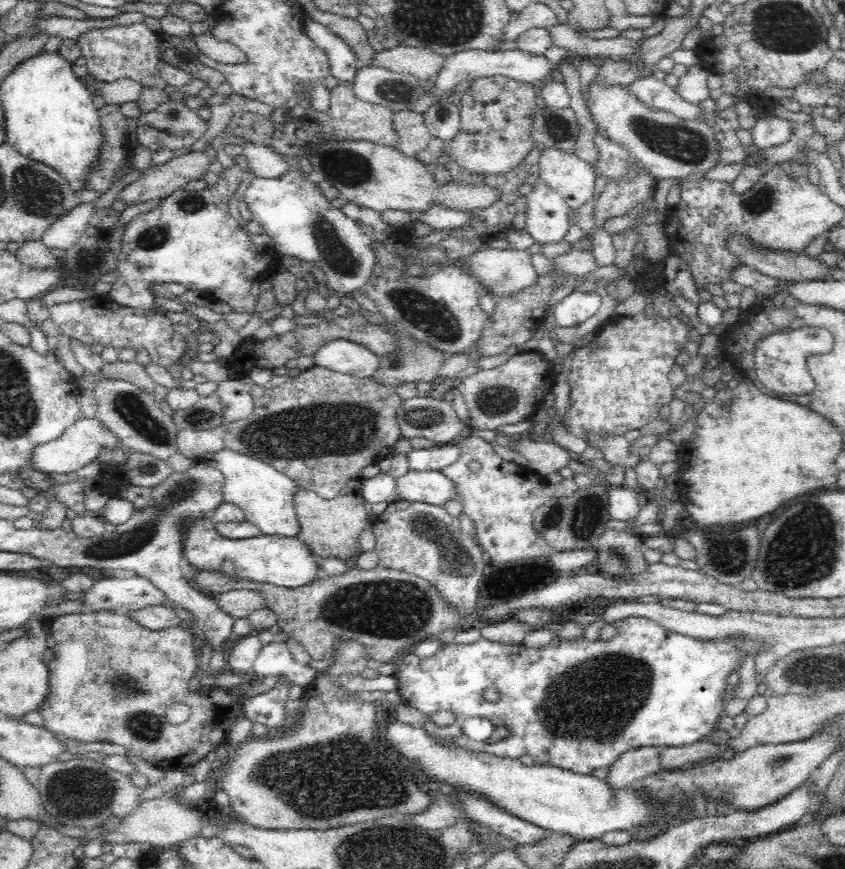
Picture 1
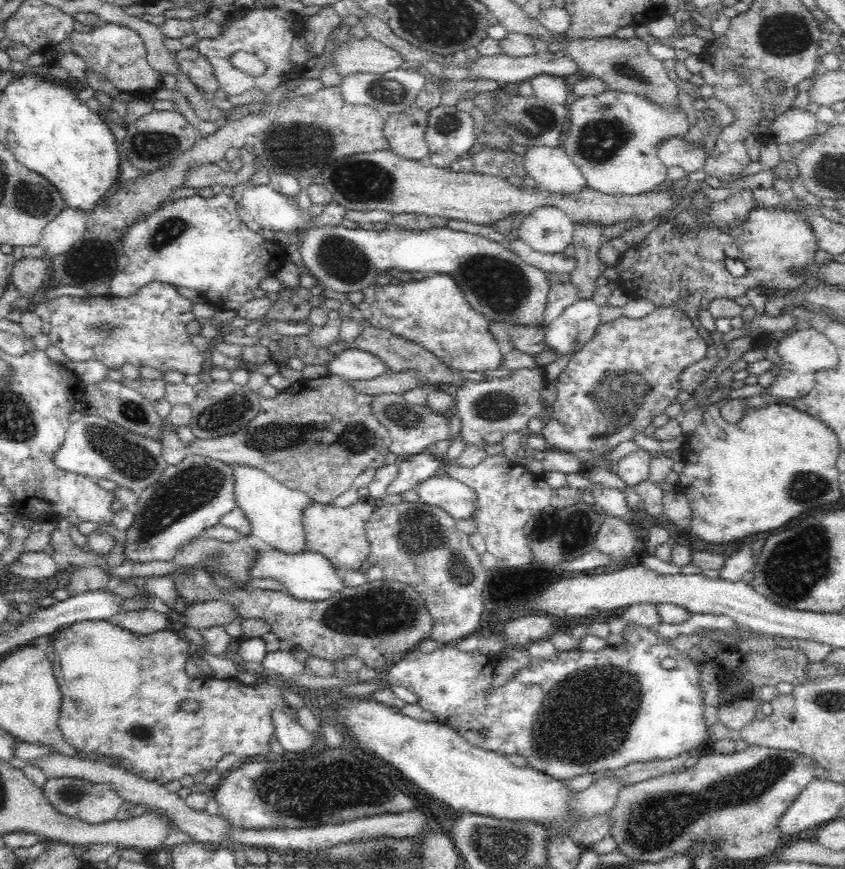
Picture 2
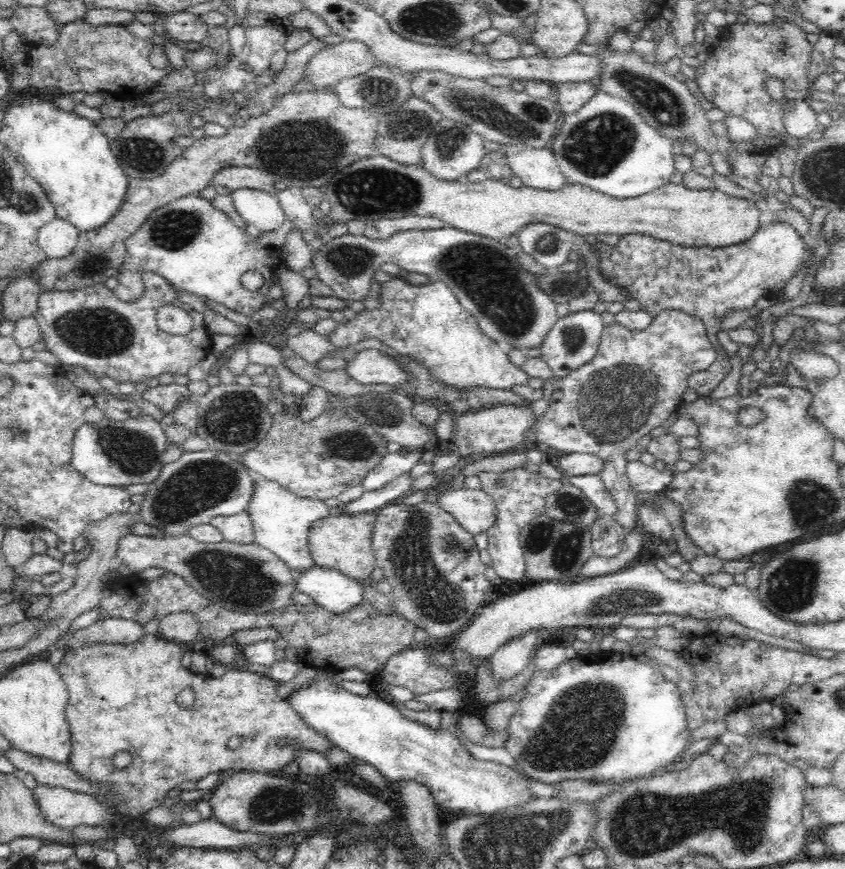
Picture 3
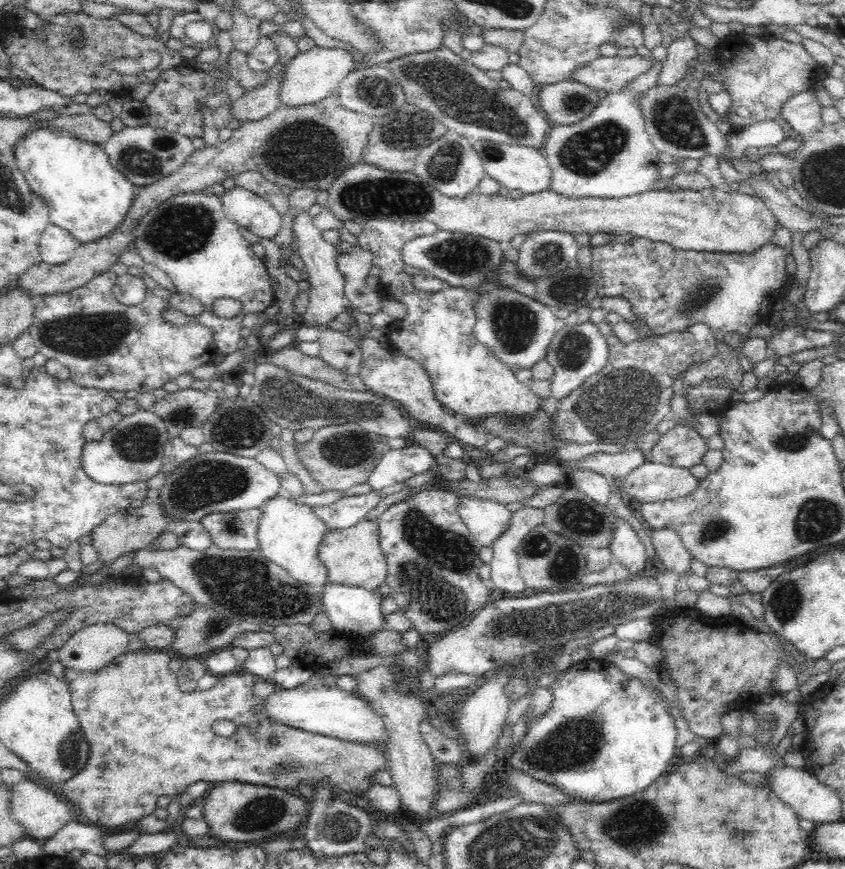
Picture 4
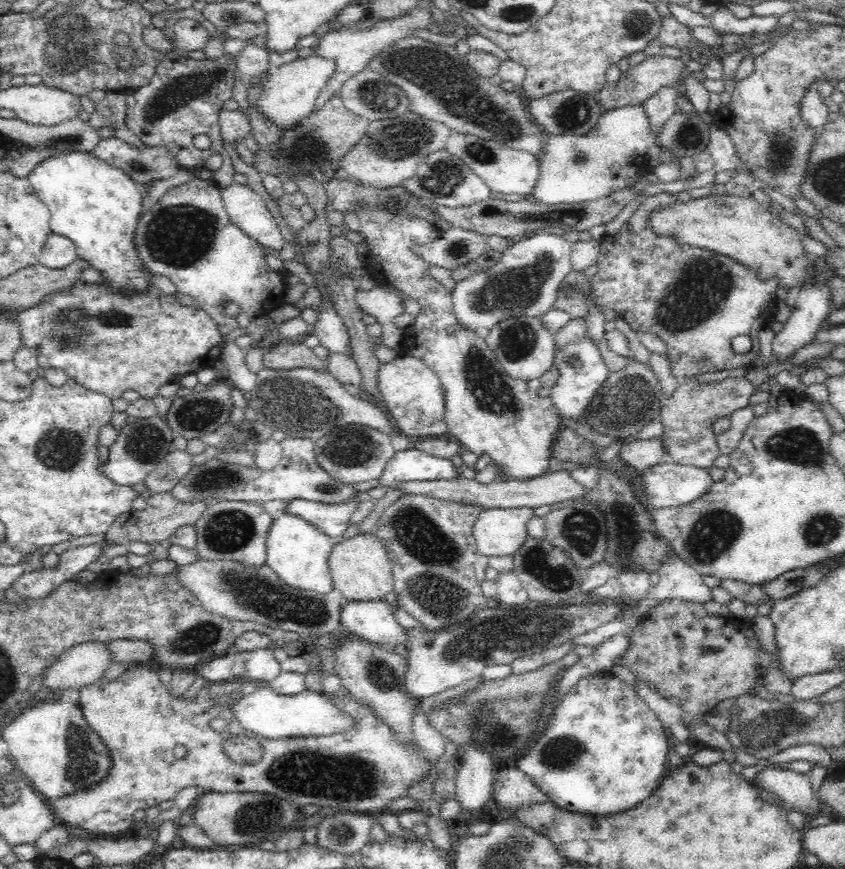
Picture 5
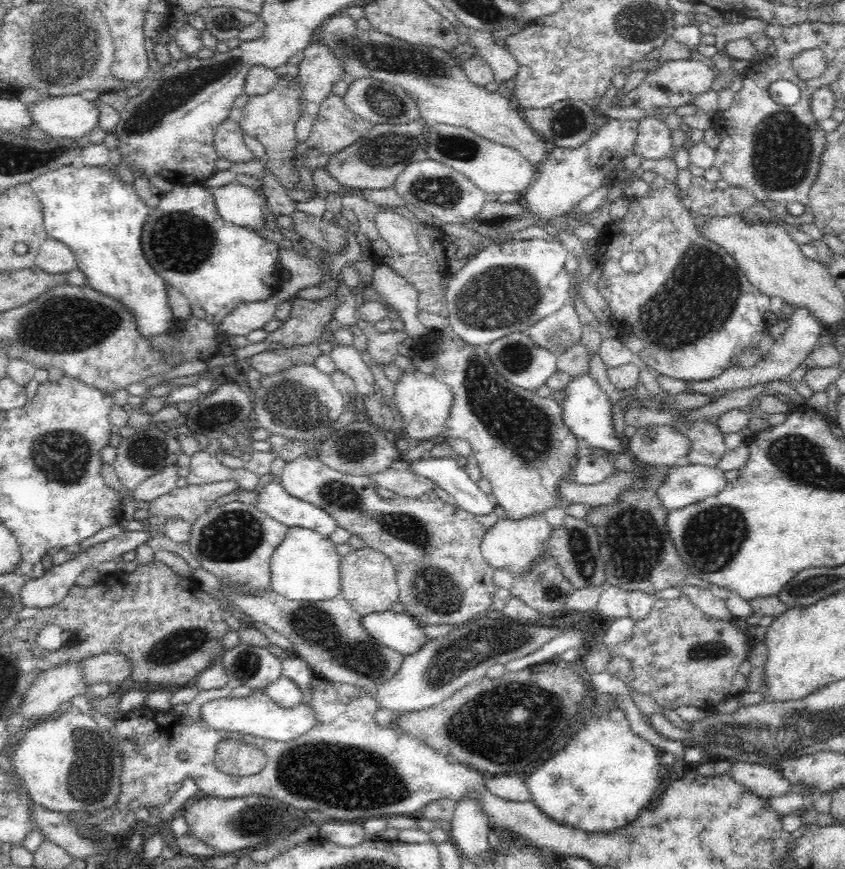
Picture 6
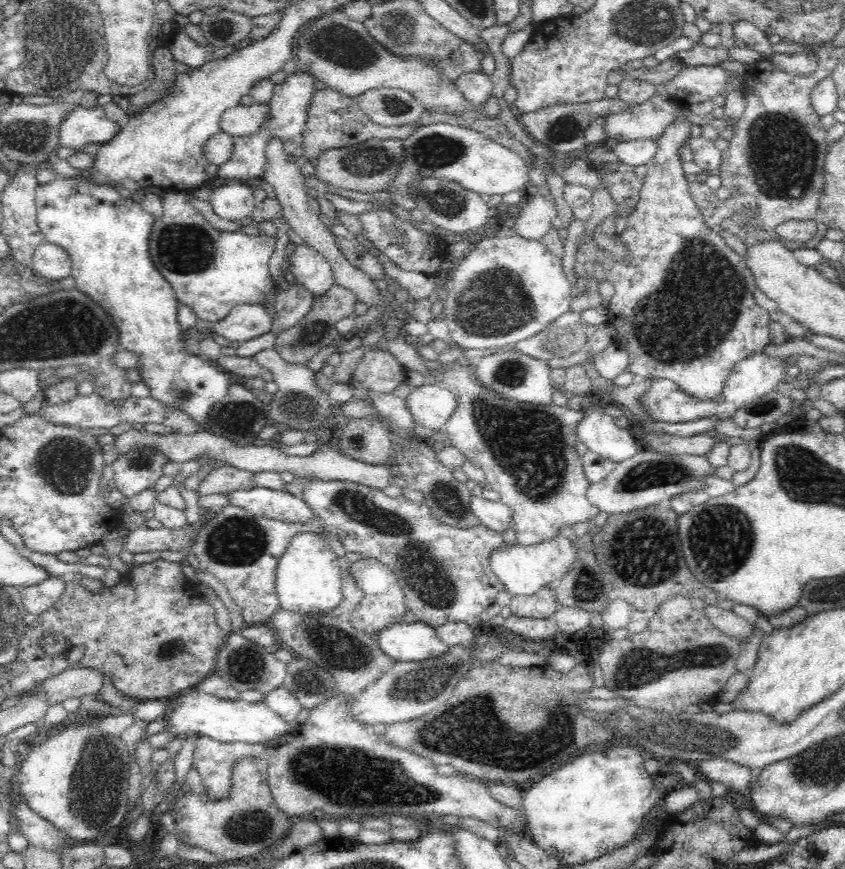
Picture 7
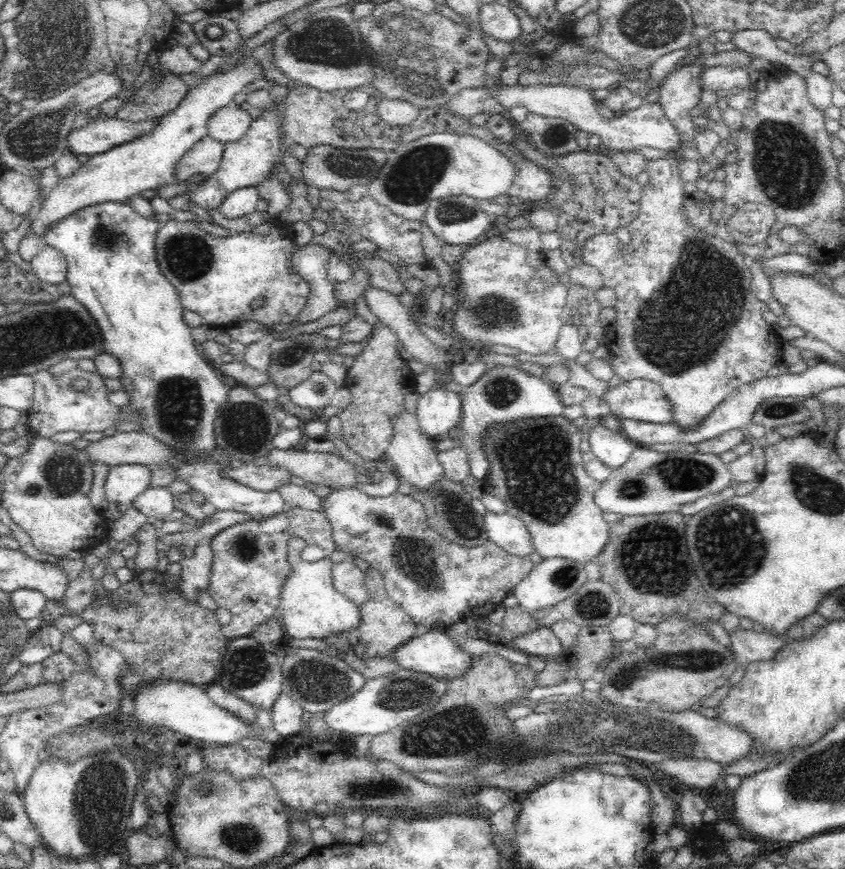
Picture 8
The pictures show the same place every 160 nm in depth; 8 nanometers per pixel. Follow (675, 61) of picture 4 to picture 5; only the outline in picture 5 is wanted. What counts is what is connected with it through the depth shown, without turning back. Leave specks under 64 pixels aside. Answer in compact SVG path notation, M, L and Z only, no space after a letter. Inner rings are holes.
M660 86L658 92L654 92L652 96L646 98L643 102L645 106L650 128L654 135L659 134L660 126L672 116L672 112L676 110L676 99L679 94L676 86Z

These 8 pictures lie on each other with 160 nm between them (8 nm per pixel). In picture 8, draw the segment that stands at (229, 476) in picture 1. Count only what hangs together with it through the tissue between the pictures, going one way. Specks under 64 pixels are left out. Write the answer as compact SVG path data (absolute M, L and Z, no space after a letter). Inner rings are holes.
M290 537L287 550L287 561L290 563L290 570L288 575L282 582L280 588L280 613L279 617L283 624L285 636L291 638L324 638L328 634L334 632L346 632L356 628L361 622L359 606L354 602L348 600L343 594L340 594L333 585L333 564L330 557L322 559L313 559L307 551L307 542L300 537Z

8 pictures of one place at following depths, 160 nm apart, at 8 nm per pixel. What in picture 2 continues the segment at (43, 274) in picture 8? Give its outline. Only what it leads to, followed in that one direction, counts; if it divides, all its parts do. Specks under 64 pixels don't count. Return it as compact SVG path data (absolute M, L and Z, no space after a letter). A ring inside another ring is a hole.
M66 206L44 227L38 243L46 248L47 257L67 255L72 245L81 241L87 214L85 210Z

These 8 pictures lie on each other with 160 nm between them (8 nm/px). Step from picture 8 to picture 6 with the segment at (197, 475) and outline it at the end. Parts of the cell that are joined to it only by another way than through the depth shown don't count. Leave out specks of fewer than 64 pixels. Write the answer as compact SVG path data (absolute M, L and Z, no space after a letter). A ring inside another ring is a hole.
M270 481L257 494L255 507L282 524L309 528L327 537L339 527L328 512L286 493L279 482Z

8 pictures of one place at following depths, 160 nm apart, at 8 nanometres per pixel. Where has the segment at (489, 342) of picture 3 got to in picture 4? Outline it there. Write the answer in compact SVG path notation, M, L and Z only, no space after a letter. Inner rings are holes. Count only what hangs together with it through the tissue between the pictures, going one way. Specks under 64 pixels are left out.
M372 219L364 221L361 224L362 231L357 237L357 244L362 248L369 250L372 253L373 266L380 268L379 278L382 286L388 288L390 298L401 302L406 307L406 314L403 318L397 318L388 326L387 337L388 343L393 351L398 352L404 357L408 357L415 362L420 362L421 366L430 381L432 382L435 399L444 409L450 409L464 417L465 421L478 421L486 419L490 416L510 417L510 421L515 419L524 419L534 415L539 410L541 398L536 396L531 390L529 382L521 382L518 380L515 370L508 367L502 359L498 359L494 355L494 351L490 347L482 345L473 334L473 327L476 325L476 313L474 312L474 298L476 293L464 289L464 287L446 286L438 291L418 291L412 285L412 271L407 268L400 250L402 244L406 240L416 238L416 236L429 235L436 232L439 228L433 222L428 220L402 220L397 221L392 219Z

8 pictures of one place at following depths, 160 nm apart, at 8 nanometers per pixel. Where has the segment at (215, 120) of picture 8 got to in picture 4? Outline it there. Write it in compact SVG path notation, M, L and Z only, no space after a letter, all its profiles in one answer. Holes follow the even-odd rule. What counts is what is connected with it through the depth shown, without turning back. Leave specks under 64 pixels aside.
M314 45L314 48L299 52L288 62L285 75L280 87L280 102L288 106L302 106L320 102L331 93L336 93L342 79L350 74L355 64L350 51L344 48L322 48Z

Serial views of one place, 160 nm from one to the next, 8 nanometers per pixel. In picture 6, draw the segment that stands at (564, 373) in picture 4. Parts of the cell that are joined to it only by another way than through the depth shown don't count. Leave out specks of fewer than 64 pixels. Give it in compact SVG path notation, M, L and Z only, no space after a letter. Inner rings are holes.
M590 370L587 374L582 374L572 377L570 383L563 387L564 400L562 402L562 419L564 424L576 435L576 438L581 442L593 447L594 450L606 450L607 452L626 452L624 449L625 439L620 440L614 436L614 426L612 425L613 410L608 395L602 391L602 388L594 380L594 376L590 375Z

